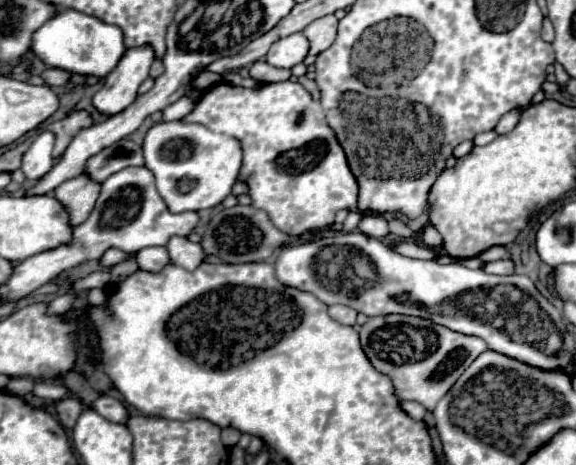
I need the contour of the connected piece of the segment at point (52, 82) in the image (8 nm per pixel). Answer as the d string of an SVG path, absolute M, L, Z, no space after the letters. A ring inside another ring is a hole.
M47 68L43 72L43 78L49 86L65 86L73 78L73 74L67 70L59 70L59 68Z

